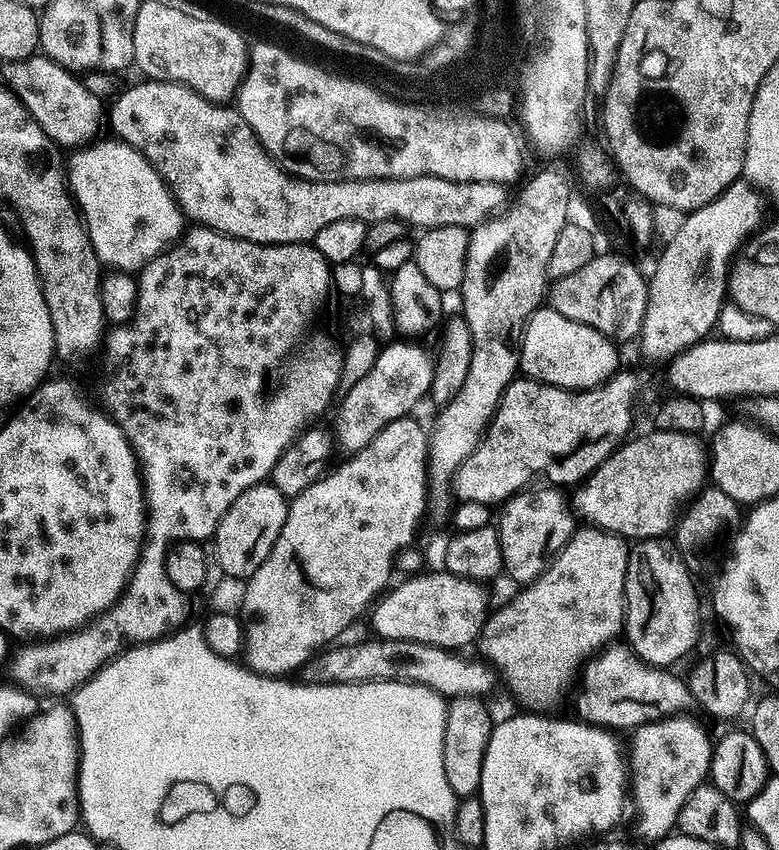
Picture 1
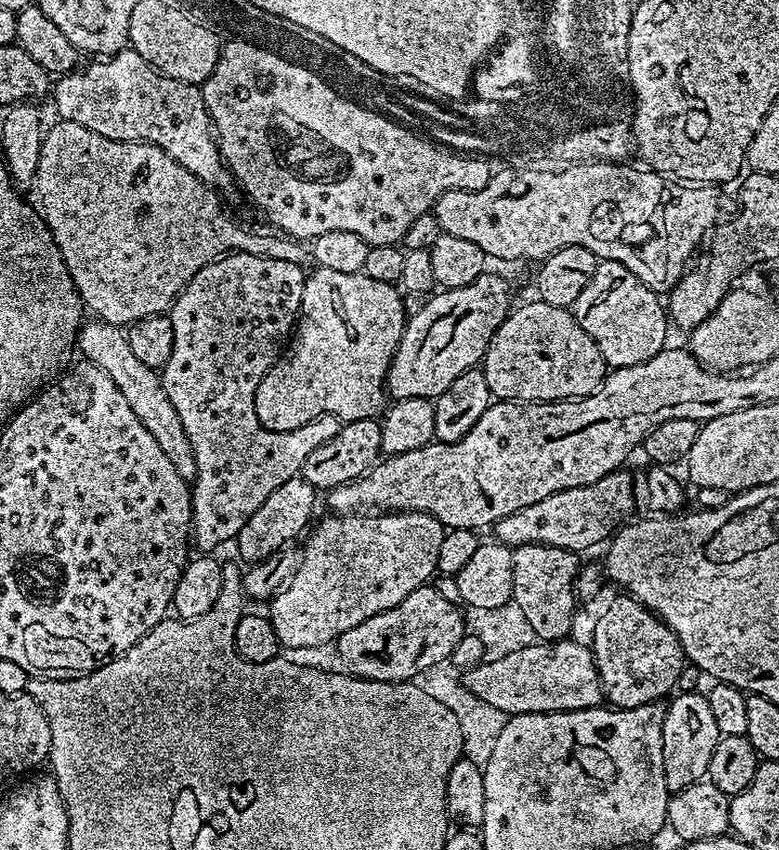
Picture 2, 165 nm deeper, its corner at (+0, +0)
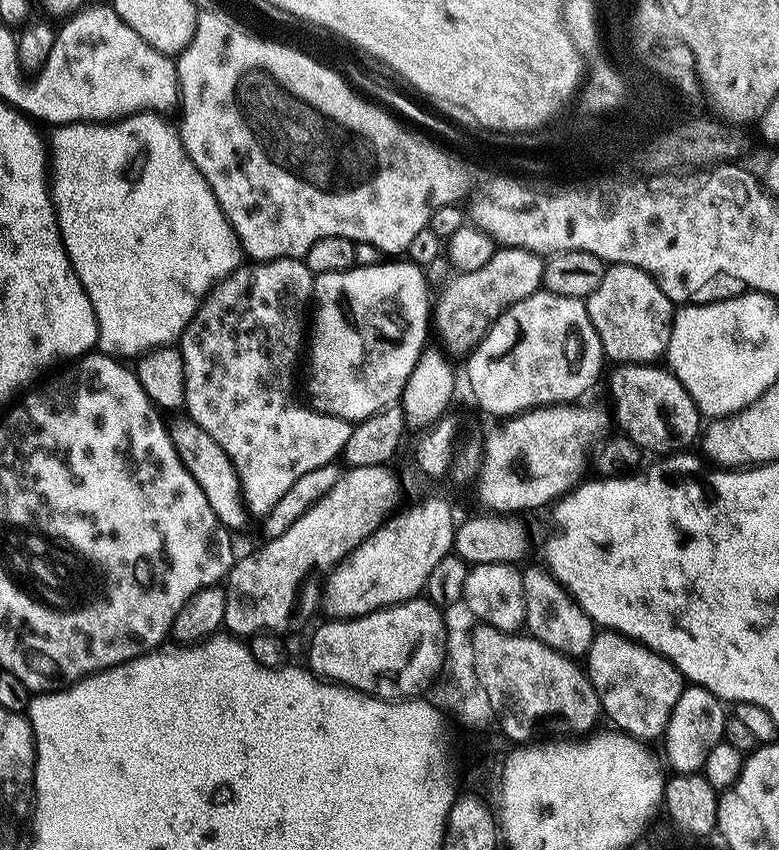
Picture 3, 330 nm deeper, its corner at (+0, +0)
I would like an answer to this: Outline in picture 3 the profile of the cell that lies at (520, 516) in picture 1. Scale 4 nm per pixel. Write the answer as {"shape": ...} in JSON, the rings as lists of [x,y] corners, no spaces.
{"shape":[[[524,568],[524,597],[526,598],[526,614],[524,622],[527,631],[536,640],[540,640],[563,656],[573,658],[587,657],[592,638],[598,628],[592,619],[580,609],[571,594],[558,581],[551,571],[540,568]]]}

